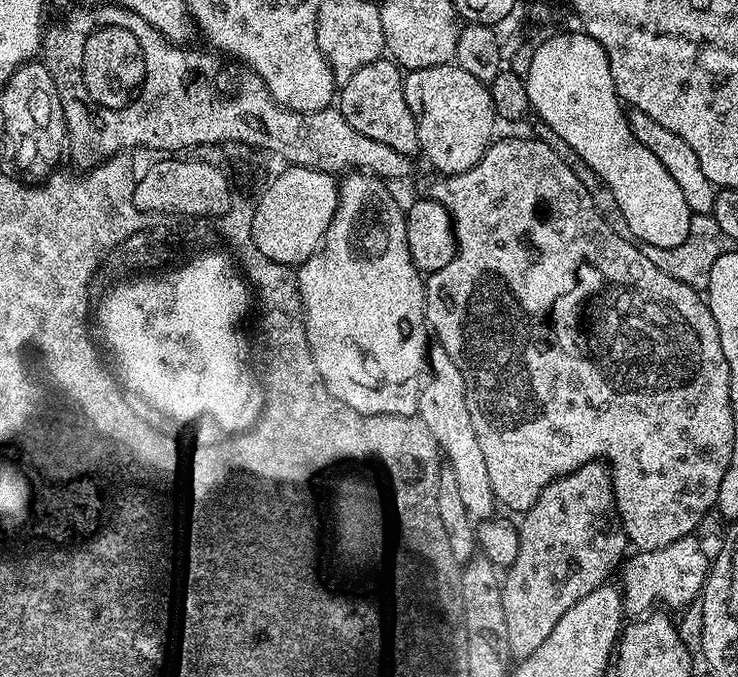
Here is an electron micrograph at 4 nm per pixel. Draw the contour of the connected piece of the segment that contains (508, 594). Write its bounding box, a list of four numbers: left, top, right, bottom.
[500,462,630,661]

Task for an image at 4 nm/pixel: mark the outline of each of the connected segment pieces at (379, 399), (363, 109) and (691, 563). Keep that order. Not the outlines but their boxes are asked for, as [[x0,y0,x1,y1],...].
[[295,170,430,416],[338,58,420,157],[618,535,710,618]]

